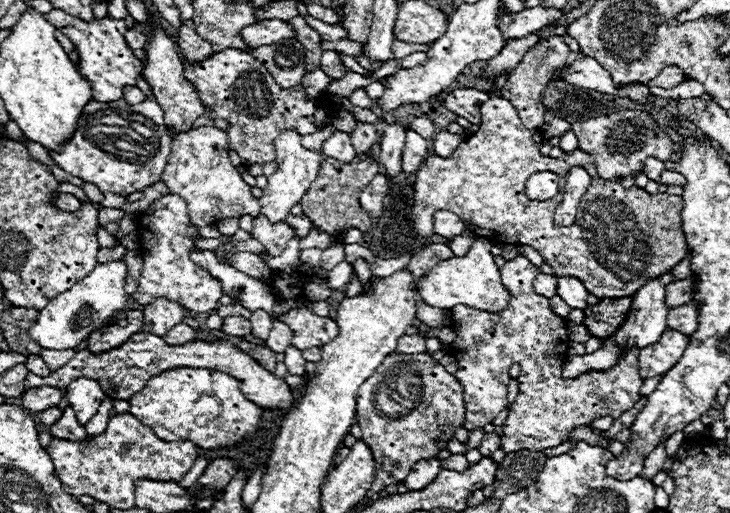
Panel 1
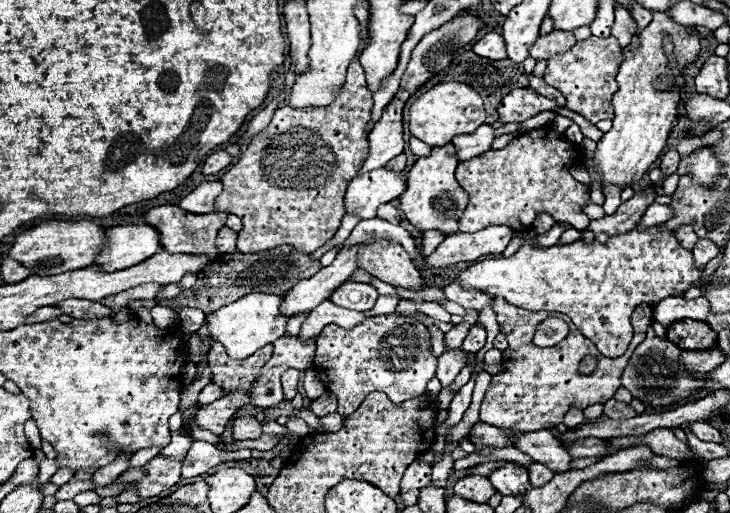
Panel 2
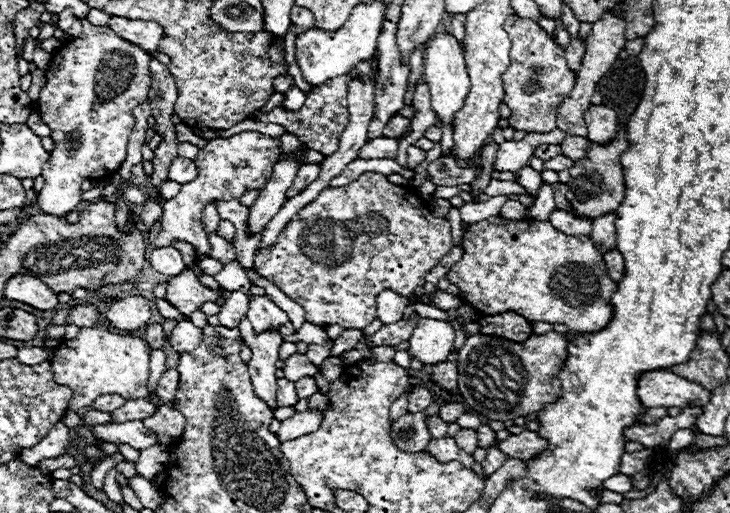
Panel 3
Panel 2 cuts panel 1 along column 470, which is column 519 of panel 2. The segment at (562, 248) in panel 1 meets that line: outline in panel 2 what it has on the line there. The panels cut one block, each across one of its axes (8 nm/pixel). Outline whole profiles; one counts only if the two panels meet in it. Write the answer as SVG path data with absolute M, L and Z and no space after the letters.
M544 124L542 128L532 128L522 136L512 138L510 144L502 150L488 150L472 160L460 162L456 168L456 180L470 196L464 216L460 218L460 232L472 234L488 226L508 226L516 232L524 232L532 226L538 214L550 214L558 222L568 222L576 230L584 230L590 222L590 218L584 212L584 208L590 204L590 192L582 182L578 182L570 174L570 168L584 164L584 160L586 156L580 152L578 144L570 142L564 134L552 130L552 124Z

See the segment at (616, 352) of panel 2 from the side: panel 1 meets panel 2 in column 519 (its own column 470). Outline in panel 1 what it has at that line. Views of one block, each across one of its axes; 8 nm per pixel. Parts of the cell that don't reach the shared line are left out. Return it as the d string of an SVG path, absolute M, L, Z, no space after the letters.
M476 238L474 246L470 248L470 252L466 256L462 256L462 258L454 256L450 260L442 260L432 270L428 270L426 276L418 280L418 292L420 292L422 300L426 304L442 308L442 310L454 308L456 304L466 304L470 308L488 310L488 312L504 310L510 300L510 294L502 286L500 270L494 264L490 246L492 244L488 244L488 240Z

